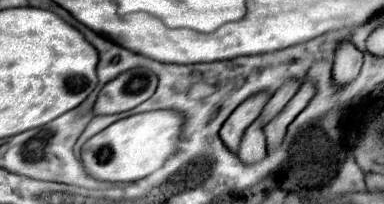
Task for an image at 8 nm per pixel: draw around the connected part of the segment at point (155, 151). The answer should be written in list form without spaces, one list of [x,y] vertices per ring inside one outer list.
[[[150,111],[112,123],[84,143],[82,163],[86,173],[98,181],[110,183],[132,183],[154,173],[176,151],[180,121],[184,121],[184,117],[176,111]]]

